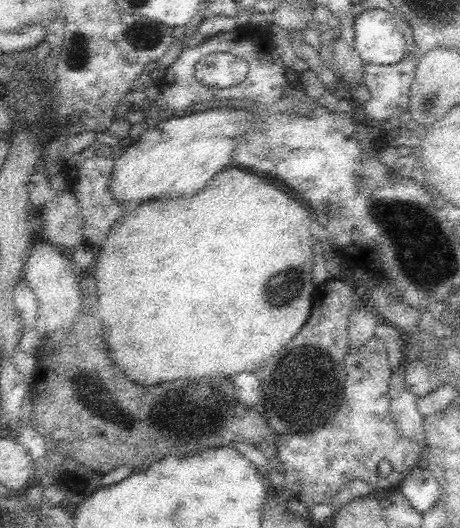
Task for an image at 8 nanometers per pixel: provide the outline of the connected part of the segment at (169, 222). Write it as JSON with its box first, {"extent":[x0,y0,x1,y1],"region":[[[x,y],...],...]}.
{"extent":[94,169,317,385],"region":[[[224,169],[212,179],[198,195],[194,197],[178,197],[176,199],[148,199],[130,206],[127,212],[110,228],[107,237],[101,243],[102,249],[96,253],[94,279],[98,291],[104,317],[104,337],[110,349],[110,359],[124,369],[124,373],[136,383],[146,385],[162,385],[176,379],[200,379],[202,375],[234,375],[240,371],[258,371],[268,357],[286,347],[290,339],[305,326],[308,321],[316,286],[312,283],[314,257],[317,252],[312,249],[316,242],[310,234],[313,212],[304,207],[304,203],[290,197],[286,191],[272,185],[266,179],[260,179],[254,173],[246,173],[240,169]]]}

